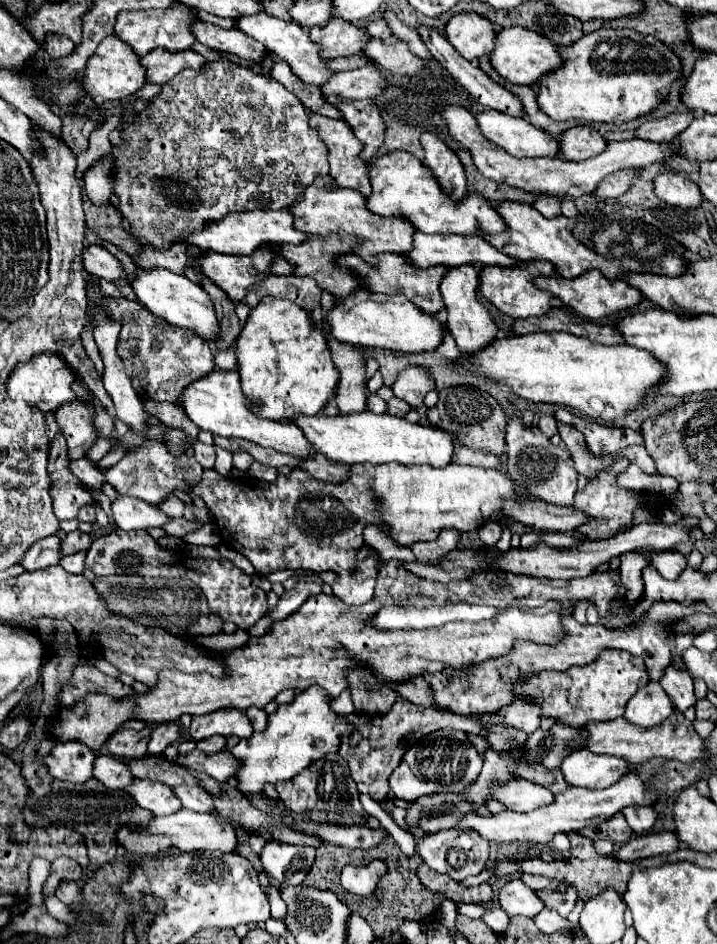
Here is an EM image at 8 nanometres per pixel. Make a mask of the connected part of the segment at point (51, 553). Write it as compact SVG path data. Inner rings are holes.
M49 536L45 540L39 540L37 544L33 544L27 550L21 564L27 570L39 570L39 568L43 570L43 568L49 568L51 564L59 564L59 560L61 560L59 544L61 544L61 538L57 538L57 536Z

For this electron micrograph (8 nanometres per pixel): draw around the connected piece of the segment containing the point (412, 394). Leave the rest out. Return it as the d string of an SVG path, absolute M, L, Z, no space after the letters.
M409 366L403 370L393 384L393 394L405 402L409 402L413 408L423 406L423 398L429 390L435 388L433 376L423 366Z

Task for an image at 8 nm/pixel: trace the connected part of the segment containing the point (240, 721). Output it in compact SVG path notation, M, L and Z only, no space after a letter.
M223 708L219 712L193 716L193 722L189 726L189 734L195 742L211 738L211 736L239 736L247 738L253 734L253 726L243 710L237 708Z

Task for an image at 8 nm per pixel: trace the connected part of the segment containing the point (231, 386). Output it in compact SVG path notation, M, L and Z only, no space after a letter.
M215 370L215 372L207 374L205 378L193 382L189 388L185 388L177 402L181 402L185 414L201 430L209 430L219 436L247 438L263 448L275 448L277 452L287 452L291 456L307 456L307 458L315 456L315 452L311 452L311 446L307 444L307 438L303 436L303 432L299 432L299 428L295 428L295 424L265 420L253 412L253 404L243 394L239 372L235 372L235 370L231 370L231 372Z

